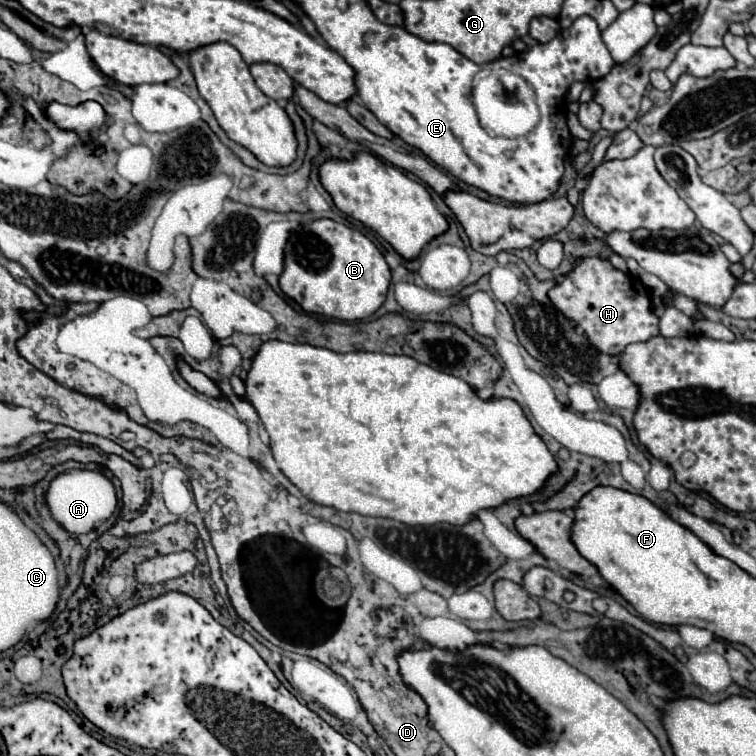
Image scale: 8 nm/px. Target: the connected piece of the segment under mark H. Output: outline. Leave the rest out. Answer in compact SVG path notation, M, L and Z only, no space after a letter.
M593 257L579 259L577 267L549 291L553 305L583 327L589 341L603 353L619 357L627 345L647 341L657 335L659 319L651 311L649 293L637 287L631 275L617 271L609 261Z

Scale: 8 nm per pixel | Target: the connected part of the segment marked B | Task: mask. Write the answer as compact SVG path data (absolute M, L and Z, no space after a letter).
M319 219L297 227L285 245L285 269L279 287L307 313L343 321L359 321L373 315L385 301L391 269L383 253L361 231L331 219Z

